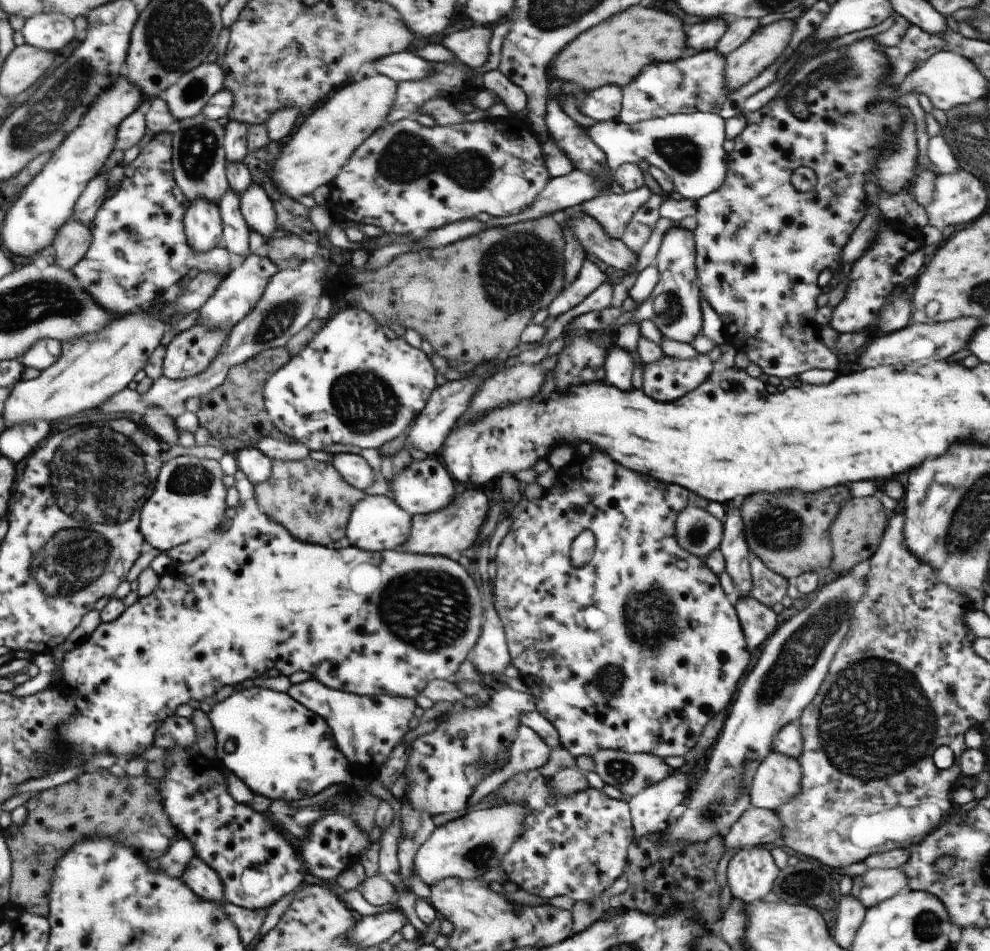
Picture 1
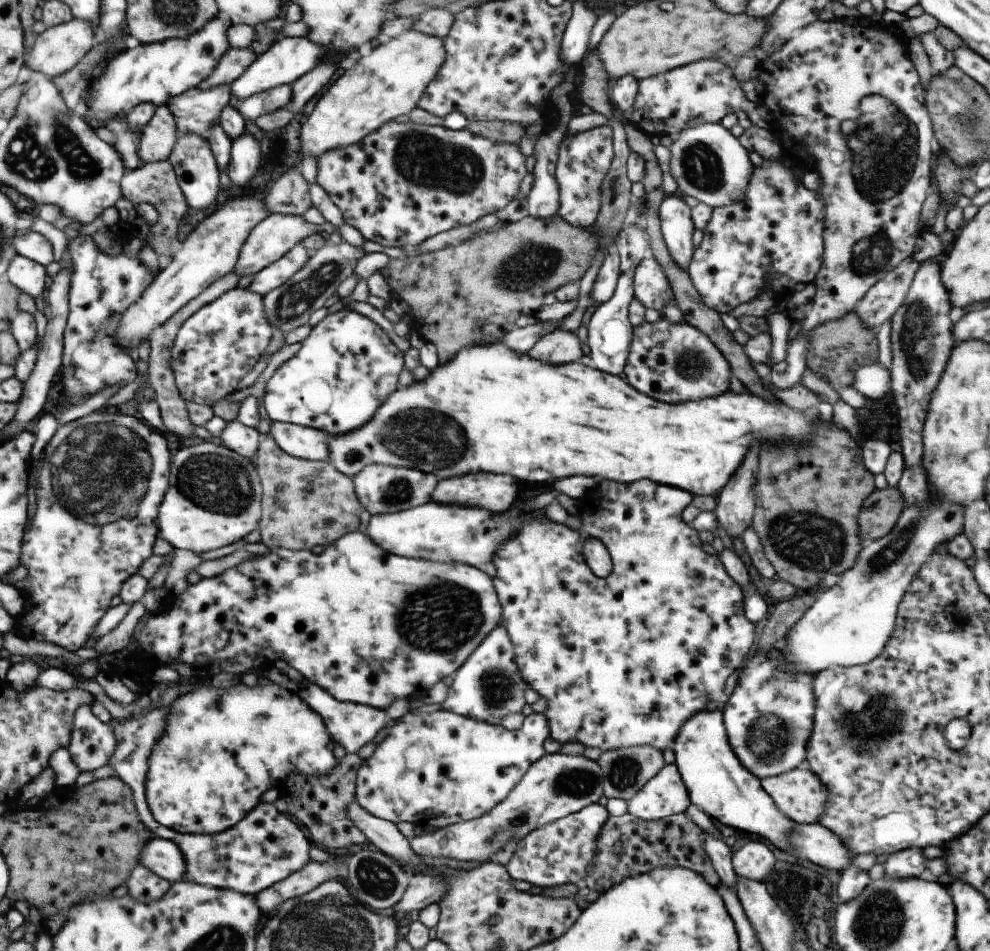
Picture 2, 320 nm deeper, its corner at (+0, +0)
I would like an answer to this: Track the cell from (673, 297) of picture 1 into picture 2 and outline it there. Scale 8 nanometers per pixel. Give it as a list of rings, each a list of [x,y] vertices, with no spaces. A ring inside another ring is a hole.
[[[677,193],[665,195],[657,207],[660,231],[672,261],[684,271],[691,260],[693,246],[690,208]]]

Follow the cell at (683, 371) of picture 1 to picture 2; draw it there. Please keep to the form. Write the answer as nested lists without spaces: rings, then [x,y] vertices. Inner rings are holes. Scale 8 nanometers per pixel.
[[[661,316],[652,323],[632,327],[623,374],[627,384],[656,401],[679,405],[723,394],[728,389],[730,366],[705,333],[687,323],[674,323]]]

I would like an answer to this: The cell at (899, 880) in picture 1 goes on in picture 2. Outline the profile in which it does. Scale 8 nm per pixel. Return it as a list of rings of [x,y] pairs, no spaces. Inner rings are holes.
[[[913,847],[891,853],[883,863],[885,875],[894,879],[926,876],[926,858],[921,851]]]

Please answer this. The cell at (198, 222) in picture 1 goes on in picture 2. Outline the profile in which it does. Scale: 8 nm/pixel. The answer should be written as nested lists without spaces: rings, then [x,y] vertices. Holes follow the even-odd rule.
[[[177,132],[175,144],[167,158],[172,166],[177,184],[191,208],[205,210],[214,202],[217,191],[220,189],[218,181],[218,166],[216,165],[209,143],[197,133]]]

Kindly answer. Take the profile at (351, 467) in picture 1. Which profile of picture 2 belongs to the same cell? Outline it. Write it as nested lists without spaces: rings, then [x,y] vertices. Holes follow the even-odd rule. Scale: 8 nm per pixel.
[[[271,421],[267,434],[271,435],[283,452],[294,457],[329,462],[328,436],[323,431],[293,423]]]

